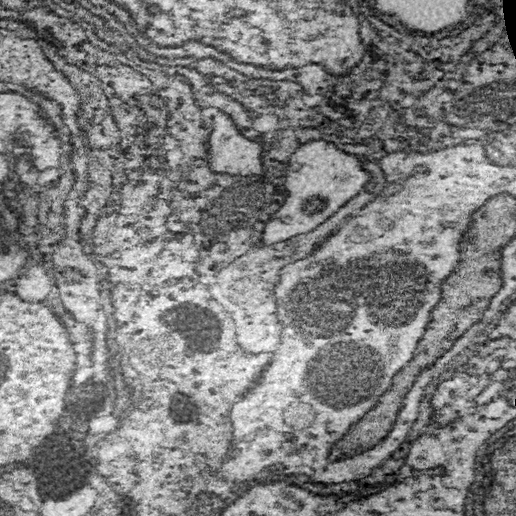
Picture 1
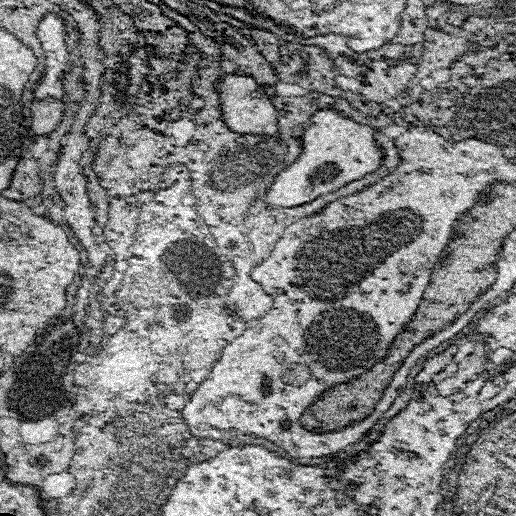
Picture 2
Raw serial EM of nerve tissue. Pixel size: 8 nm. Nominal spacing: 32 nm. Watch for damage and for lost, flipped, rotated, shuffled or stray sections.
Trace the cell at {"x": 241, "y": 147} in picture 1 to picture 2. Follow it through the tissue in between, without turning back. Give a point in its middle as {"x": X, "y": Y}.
{"x": 246, "y": 108}

